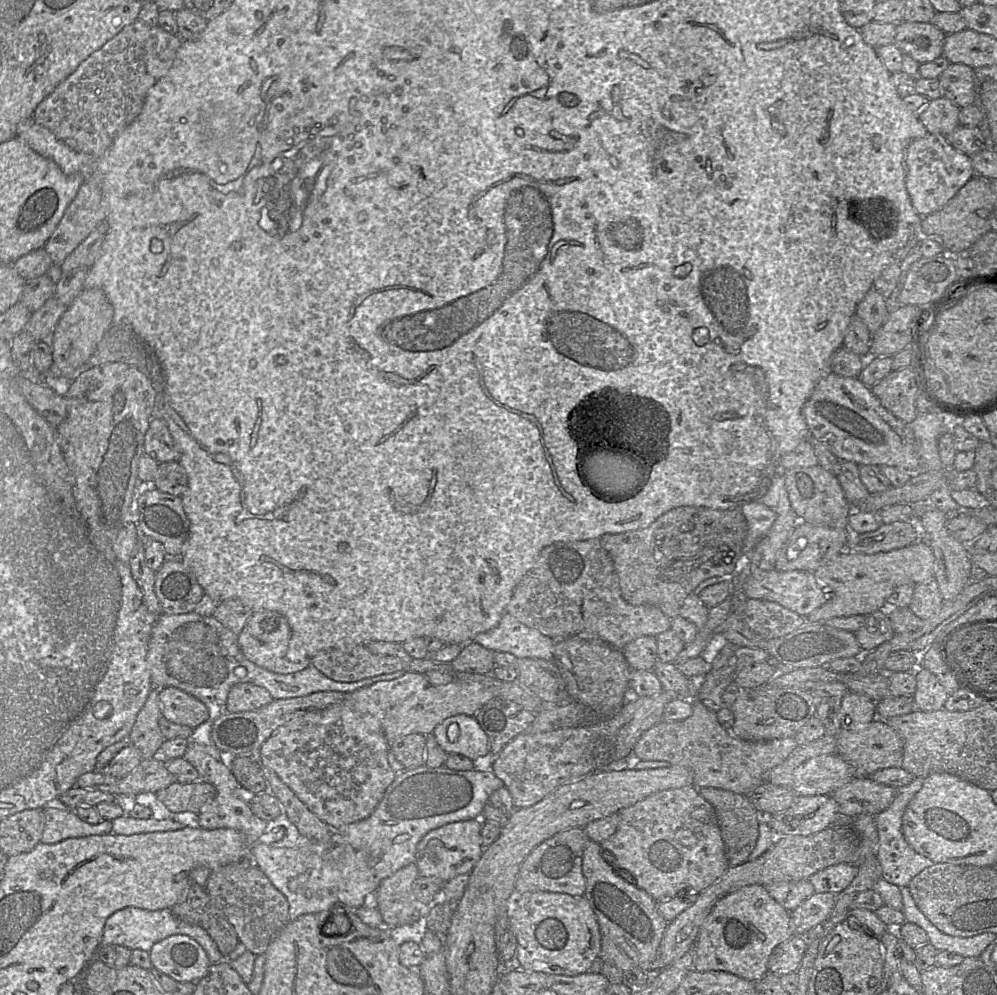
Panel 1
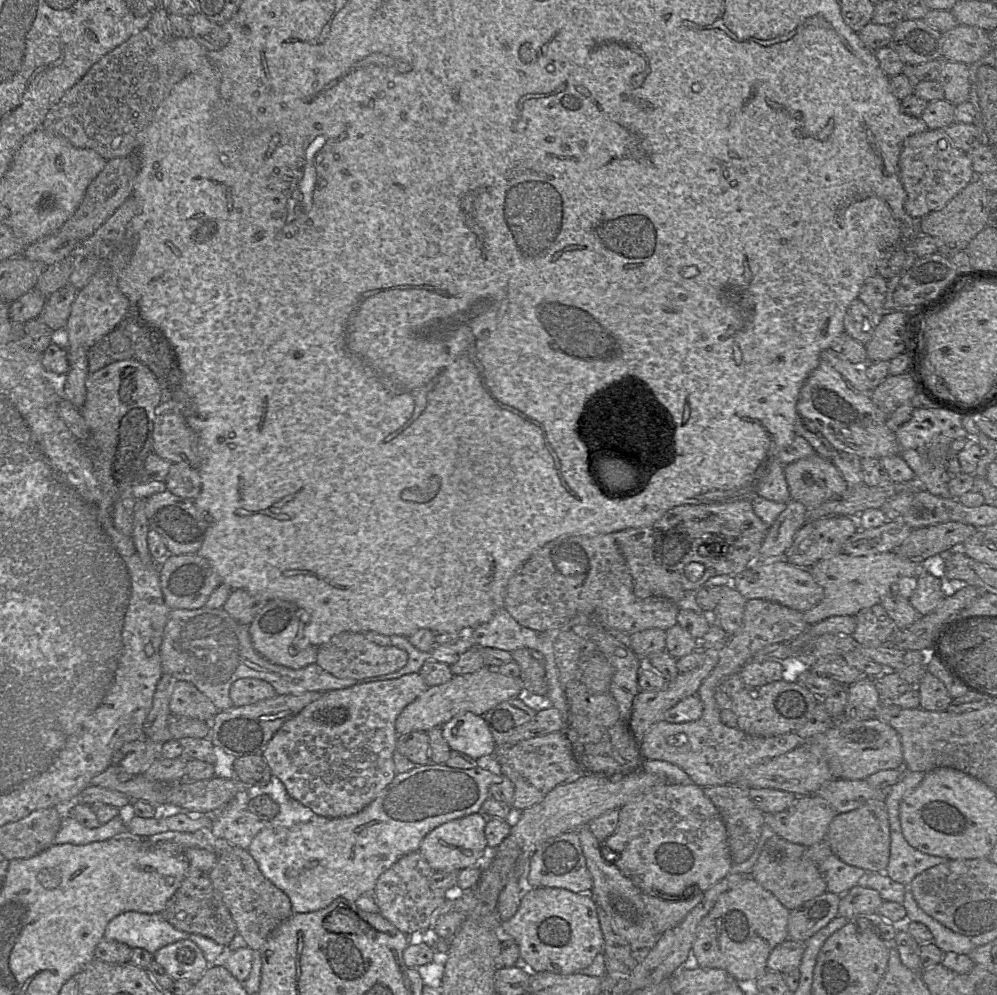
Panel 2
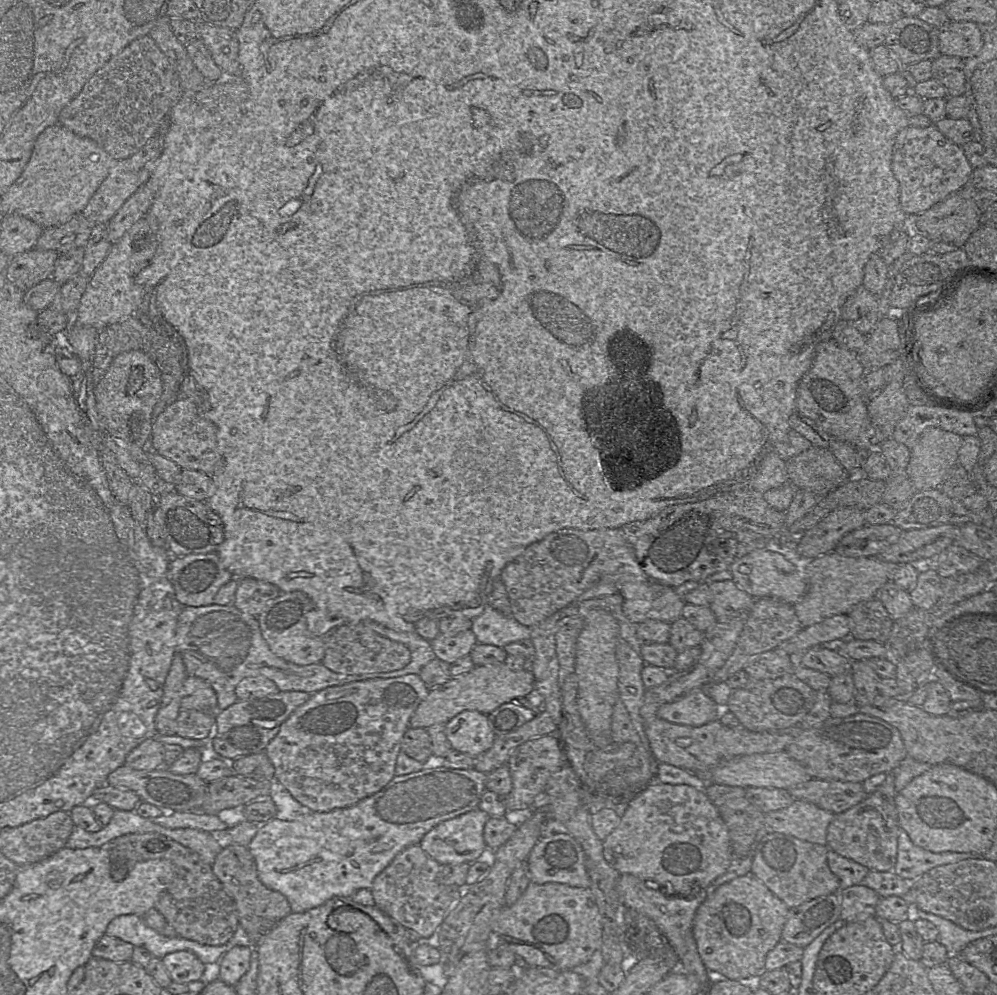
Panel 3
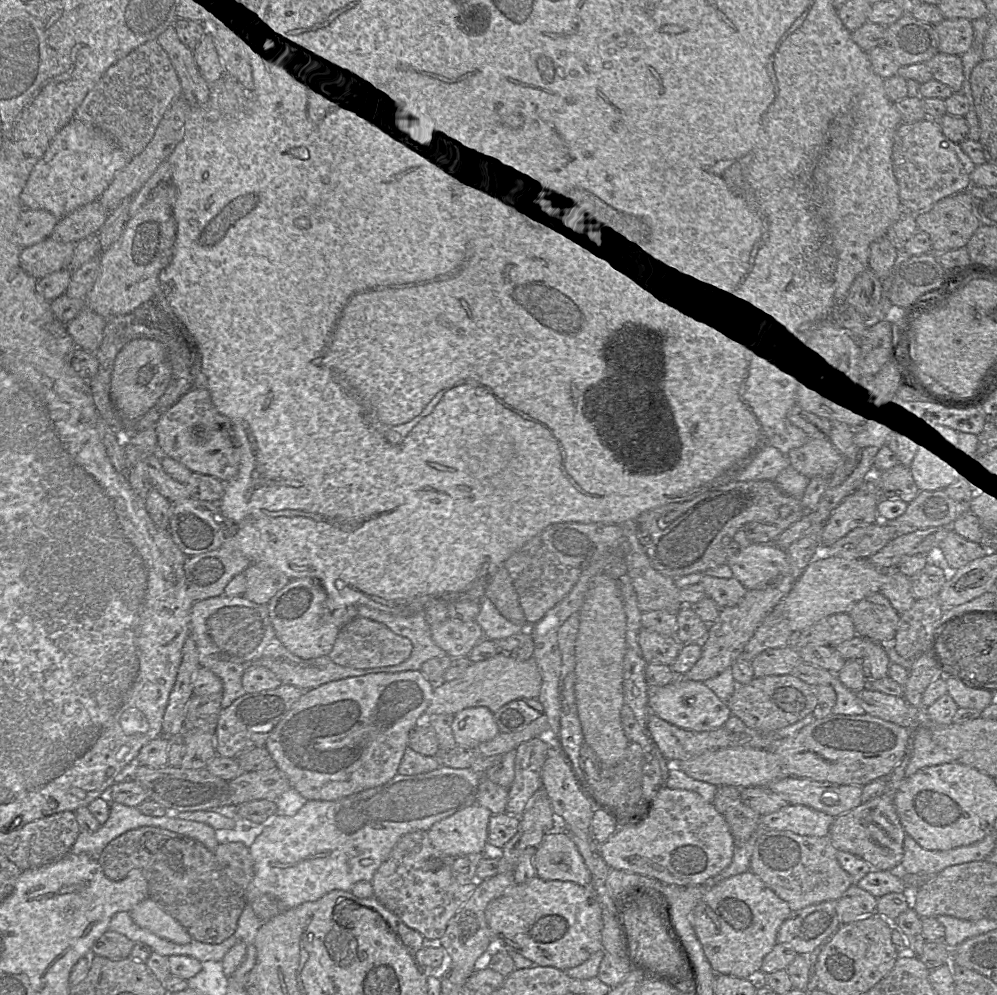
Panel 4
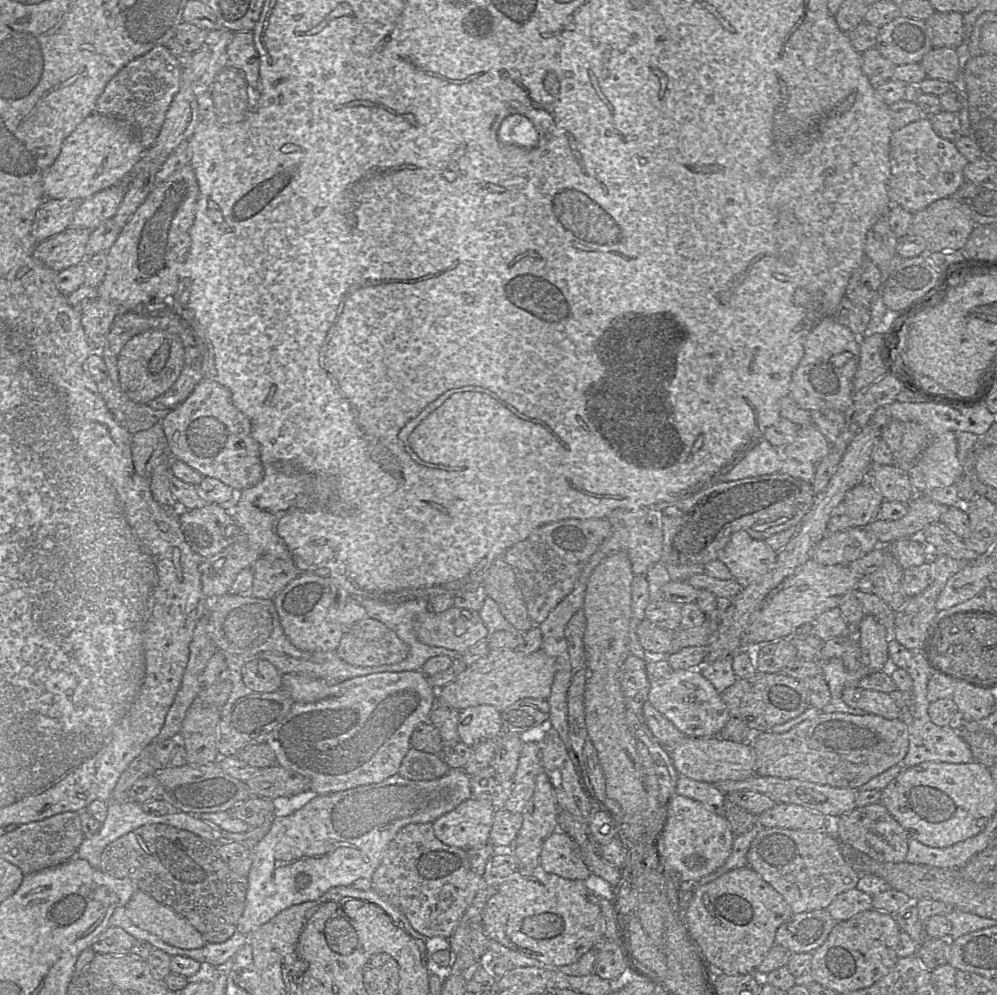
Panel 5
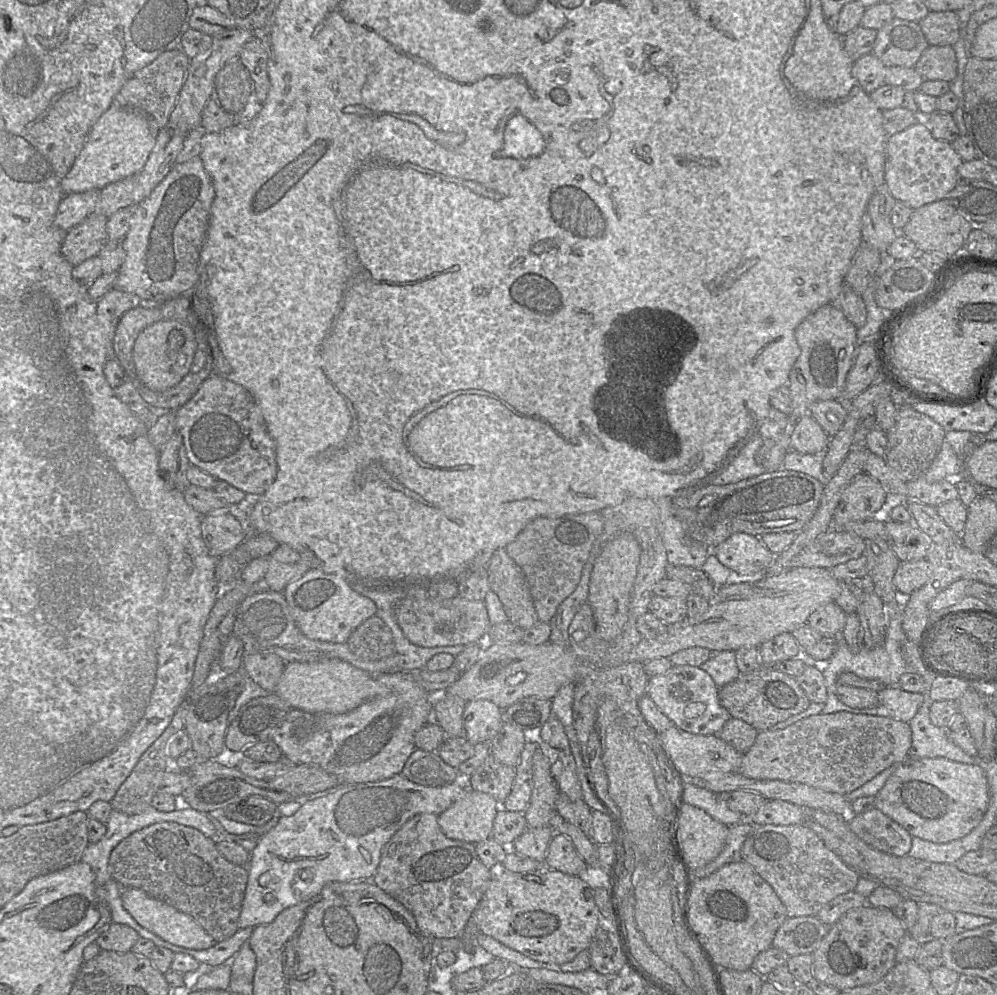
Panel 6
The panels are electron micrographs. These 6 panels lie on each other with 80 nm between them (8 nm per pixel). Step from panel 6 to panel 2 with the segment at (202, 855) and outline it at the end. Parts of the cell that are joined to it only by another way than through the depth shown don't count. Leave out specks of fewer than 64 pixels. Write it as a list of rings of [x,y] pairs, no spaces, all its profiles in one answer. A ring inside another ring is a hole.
[[[189,867],[180,887],[160,914],[177,930],[204,936],[225,947],[237,933],[235,922],[219,894],[213,888],[208,873],[192,867]]]

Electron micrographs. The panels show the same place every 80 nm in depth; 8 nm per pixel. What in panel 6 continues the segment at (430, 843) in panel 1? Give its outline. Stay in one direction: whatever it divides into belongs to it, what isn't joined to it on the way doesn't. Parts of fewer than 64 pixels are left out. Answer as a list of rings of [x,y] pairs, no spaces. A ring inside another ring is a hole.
[[[467,789],[448,809],[438,815],[442,832],[450,839],[479,843],[491,837],[494,818],[500,803],[491,795]]]

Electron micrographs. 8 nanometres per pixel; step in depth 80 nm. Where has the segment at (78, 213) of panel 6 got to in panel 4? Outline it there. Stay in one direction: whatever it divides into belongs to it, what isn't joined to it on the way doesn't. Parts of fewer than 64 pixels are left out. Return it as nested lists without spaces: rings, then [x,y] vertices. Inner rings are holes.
[[[24,209],[16,226],[19,244],[27,248],[48,239],[59,219],[46,210]]]

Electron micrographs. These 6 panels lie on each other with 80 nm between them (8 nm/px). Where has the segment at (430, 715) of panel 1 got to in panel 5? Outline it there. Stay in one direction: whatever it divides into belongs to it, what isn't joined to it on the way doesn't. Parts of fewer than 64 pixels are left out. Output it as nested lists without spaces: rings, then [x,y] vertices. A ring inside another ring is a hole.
[[[490,649],[489,653],[469,665],[455,680],[438,690],[436,704],[459,711],[477,705],[491,705],[499,712],[523,698],[544,699],[550,695],[557,664],[539,649],[523,654],[513,649]]]

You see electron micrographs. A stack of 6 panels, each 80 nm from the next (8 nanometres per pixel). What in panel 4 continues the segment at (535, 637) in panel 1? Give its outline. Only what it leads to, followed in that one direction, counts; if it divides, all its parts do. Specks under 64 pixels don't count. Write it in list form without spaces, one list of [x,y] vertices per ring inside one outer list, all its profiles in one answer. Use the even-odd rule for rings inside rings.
[[[487,597],[480,601],[480,610],[475,621],[482,628],[485,639],[495,641],[527,630],[526,626],[507,620]]]

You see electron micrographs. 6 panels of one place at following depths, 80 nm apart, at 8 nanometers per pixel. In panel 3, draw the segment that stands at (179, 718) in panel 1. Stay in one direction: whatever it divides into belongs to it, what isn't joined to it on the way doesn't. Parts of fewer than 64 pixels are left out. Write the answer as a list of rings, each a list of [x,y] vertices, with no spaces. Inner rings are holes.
[[[187,676],[182,688],[181,709],[216,714],[218,704],[215,690],[202,678]]]

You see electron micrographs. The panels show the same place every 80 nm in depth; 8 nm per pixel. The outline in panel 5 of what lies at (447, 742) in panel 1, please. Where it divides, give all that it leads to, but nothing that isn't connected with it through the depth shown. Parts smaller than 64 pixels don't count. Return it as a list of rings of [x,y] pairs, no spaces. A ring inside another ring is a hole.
[[[477,705],[467,707],[460,711],[457,731],[459,741],[470,747],[476,746],[483,740],[495,739],[502,732],[500,712],[491,705]]]

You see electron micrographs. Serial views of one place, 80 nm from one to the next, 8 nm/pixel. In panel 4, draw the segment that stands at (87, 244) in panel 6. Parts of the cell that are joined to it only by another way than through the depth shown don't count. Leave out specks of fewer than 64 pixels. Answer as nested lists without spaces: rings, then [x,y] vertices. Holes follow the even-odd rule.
[[[48,238],[33,246],[23,248],[20,266],[29,275],[42,279],[54,272],[67,269],[76,243],[63,243]]]

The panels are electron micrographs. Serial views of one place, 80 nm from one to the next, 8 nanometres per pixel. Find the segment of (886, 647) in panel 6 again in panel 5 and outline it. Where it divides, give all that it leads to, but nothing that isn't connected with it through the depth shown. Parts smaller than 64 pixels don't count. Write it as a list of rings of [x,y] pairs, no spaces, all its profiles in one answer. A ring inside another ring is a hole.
[[[833,658],[823,663],[822,675],[828,684],[831,699],[821,712],[862,715],[862,709],[850,707],[843,701],[842,692],[847,687],[856,687],[863,677],[872,673],[865,665],[858,670],[849,671],[844,667],[842,658]]]

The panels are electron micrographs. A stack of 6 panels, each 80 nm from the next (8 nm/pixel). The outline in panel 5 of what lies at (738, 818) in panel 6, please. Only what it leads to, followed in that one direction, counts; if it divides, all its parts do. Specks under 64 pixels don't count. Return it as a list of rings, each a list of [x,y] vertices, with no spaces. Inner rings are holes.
[[[679,774],[675,793],[702,803],[710,811],[724,816],[726,795],[714,784]]]

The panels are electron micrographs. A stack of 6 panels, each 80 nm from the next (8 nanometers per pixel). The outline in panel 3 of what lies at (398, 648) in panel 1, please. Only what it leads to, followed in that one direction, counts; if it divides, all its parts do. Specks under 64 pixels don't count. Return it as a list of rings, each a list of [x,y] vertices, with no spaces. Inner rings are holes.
[[[233,604],[184,606],[178,617],[175,648],[176,653],[182,656],[187,675],[202,678],[215,690],[218,711],[228,708],[238,700],[235,688],[246,677],[265,676],[275,682],[279,691],[303,691],[312,695],[327,687],[355,681],[395,678],[410,673],[419,674],[424,665],[436,659],[430,642],[415,631],[395,631],[371,620],[364,620],[362,623],[377,634],[404,644],[410,651],[409,663],[399,670],[362,675],[339,674],[331,671],[321,662],[309,665],[293,664],[270,650],[261,634],[257,617],[242,612]]]

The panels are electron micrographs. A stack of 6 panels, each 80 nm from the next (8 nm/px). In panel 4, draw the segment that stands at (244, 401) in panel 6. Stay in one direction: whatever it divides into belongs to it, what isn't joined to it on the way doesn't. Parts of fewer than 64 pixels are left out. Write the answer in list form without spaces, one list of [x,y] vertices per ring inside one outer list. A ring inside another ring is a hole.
[[[192,387],[166,409],[155,427],[160,454],[175,459],[192,472],[214,476],[224,483],[237,476],[240,451],[232,434],[232,423],[217,410],[208,389]]]

